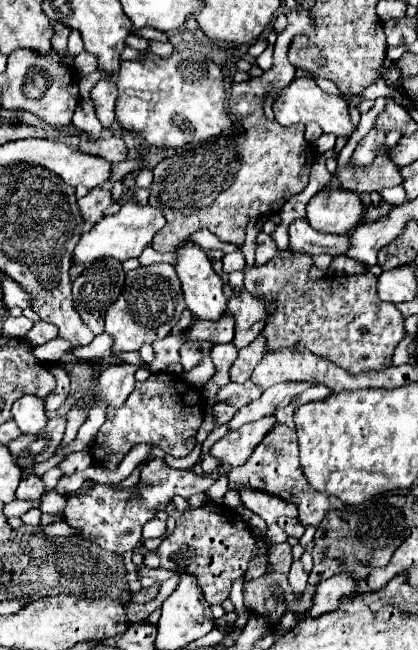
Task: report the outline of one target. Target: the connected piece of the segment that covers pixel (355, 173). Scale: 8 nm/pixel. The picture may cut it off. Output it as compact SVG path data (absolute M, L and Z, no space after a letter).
M380 148L380 150L370 166L348 164L344 170L340 170L338 178L342 182L342 188L362 194L362 192L380 192L384 188L400 186L402 184L402 176L398 172L400 168L398 166L394 168L394 164L388 160L390 148Z

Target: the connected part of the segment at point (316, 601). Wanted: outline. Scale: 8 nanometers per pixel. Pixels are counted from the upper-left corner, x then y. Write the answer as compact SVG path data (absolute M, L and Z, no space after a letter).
M348 574L342 576L332 576L328 580L324 580L322 584L316 586L316 594L312 598L312 606L304 612L302 618L318 618L326 612L332 612L334 608L338 608L338 600L346 594L354 594L358 592L354 580Z

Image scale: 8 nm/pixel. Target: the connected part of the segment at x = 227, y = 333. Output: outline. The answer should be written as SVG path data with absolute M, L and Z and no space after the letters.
M224 314L220 320L198 320L194 318L186 332L182 334L184 342L212 342L228 344L234 338L234 318Z

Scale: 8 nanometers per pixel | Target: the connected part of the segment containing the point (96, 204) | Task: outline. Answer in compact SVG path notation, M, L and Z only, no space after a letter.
M92 188L84 198L78 200L78 208L84 216L84 222L88 222L88 224L96 224L98 220L102 220L104 210L110 204L112 204L112 192L100 190L100 188Z

